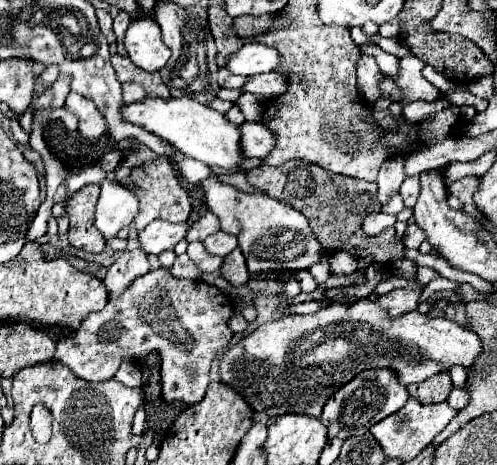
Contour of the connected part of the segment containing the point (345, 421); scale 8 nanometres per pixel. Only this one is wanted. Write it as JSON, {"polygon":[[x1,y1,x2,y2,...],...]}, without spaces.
{"polygon":[[387,368,365,370,329,398,329,402,323,408,321,422,327,426,329,438,347,440,349,436,361,436,361,432,367,432,373,424,397,412,407,402,407,398,409,392,403,384,399,384,397,374,389,372]]}

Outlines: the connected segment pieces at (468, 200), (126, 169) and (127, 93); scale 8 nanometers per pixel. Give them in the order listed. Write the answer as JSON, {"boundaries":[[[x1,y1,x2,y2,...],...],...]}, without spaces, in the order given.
{"boundaries":[[[467,176,467,178,461,178,461,180,457,180,457,182,447,186,451,196,457,196,467,206,467,214,473,216,475,220,477,220,477,208,473,204,473,192,477,192,479,180,481,178,477,178,477,176]],[[137,144,137,152,123,158,119,168,115,170,115,176,117,176,117,182,123,184,125,188,131,188,141,202,141,210,137,214,137,220,133,222,135,230,143,230,149,222,153,222,157,218,173,222,173,224,187,220,187,216,191,212,191,202,189,202,187,190,177,180,167,156,157,156,145,144]],[[125,82,123,84,123,102,139,102,145,98,145,90,139,84,133,82]]]}

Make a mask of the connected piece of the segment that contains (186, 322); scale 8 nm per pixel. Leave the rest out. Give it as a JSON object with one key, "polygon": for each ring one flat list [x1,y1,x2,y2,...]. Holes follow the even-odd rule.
{"polygon":[[159,268,145,276,139,276,129,290,113,300,101,312,89,314,81,328,67,340,61,340,55,350,55,360,61,360,83,380,103,382,115,376,123,360,137,360,145,352,157,350,161,354,161,384,163,398,201,402,209,384,209,370,215,356,225,350,233,338,233,330,227,326,235,306,227,294,201,280,179,280,169,274,167,268],[113,326,121,328,119,338,101,340,101,332,113,332]]}

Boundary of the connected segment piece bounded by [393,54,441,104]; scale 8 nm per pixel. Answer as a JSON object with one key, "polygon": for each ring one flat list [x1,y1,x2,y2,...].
{"polygon":[[413,54,399,58,399,74,393,76,393,82,401,88,401,102,409,104,415,100,437,102,441,98,441,90,435,88,429,80,425,80,423,70,425,62]]}

